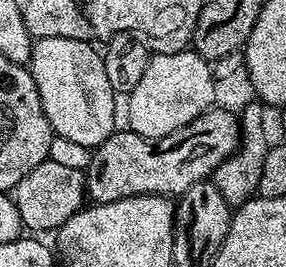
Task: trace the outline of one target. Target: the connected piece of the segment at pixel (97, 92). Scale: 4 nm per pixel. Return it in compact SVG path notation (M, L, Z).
M73 39L39 41L31 55L29 68L37 83L37 95L41 95L41 107L45 107L45 117L56 138L60 142L67 141L68 146L94 151L117 131L117 95L109 83L109 75L105 75L102 52L94 53L87 48L91 48L88 42Z

